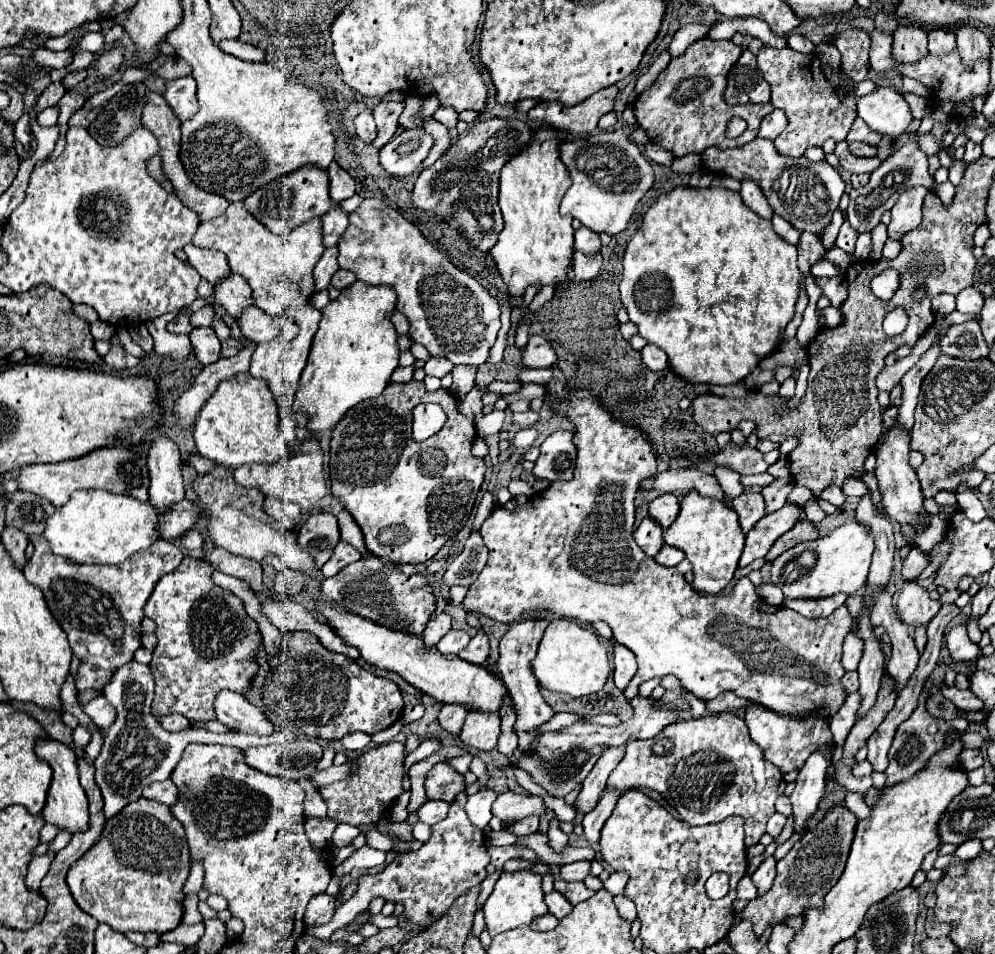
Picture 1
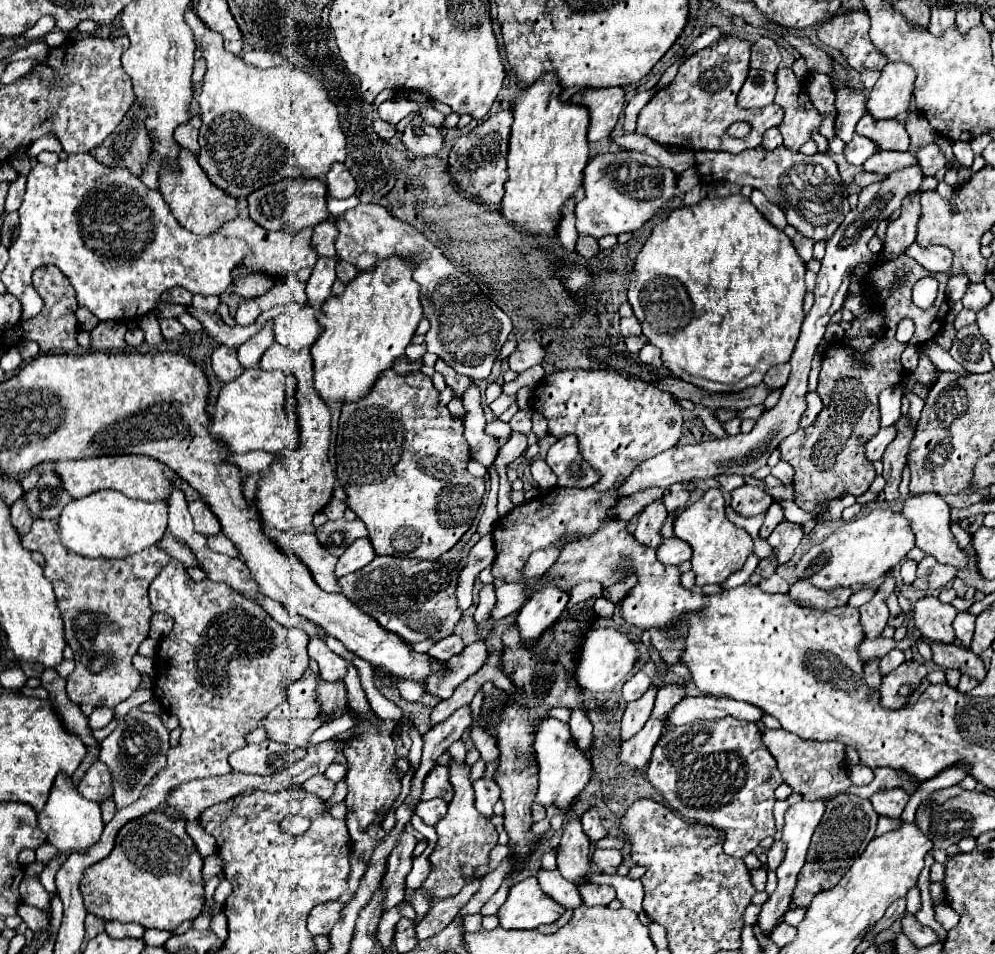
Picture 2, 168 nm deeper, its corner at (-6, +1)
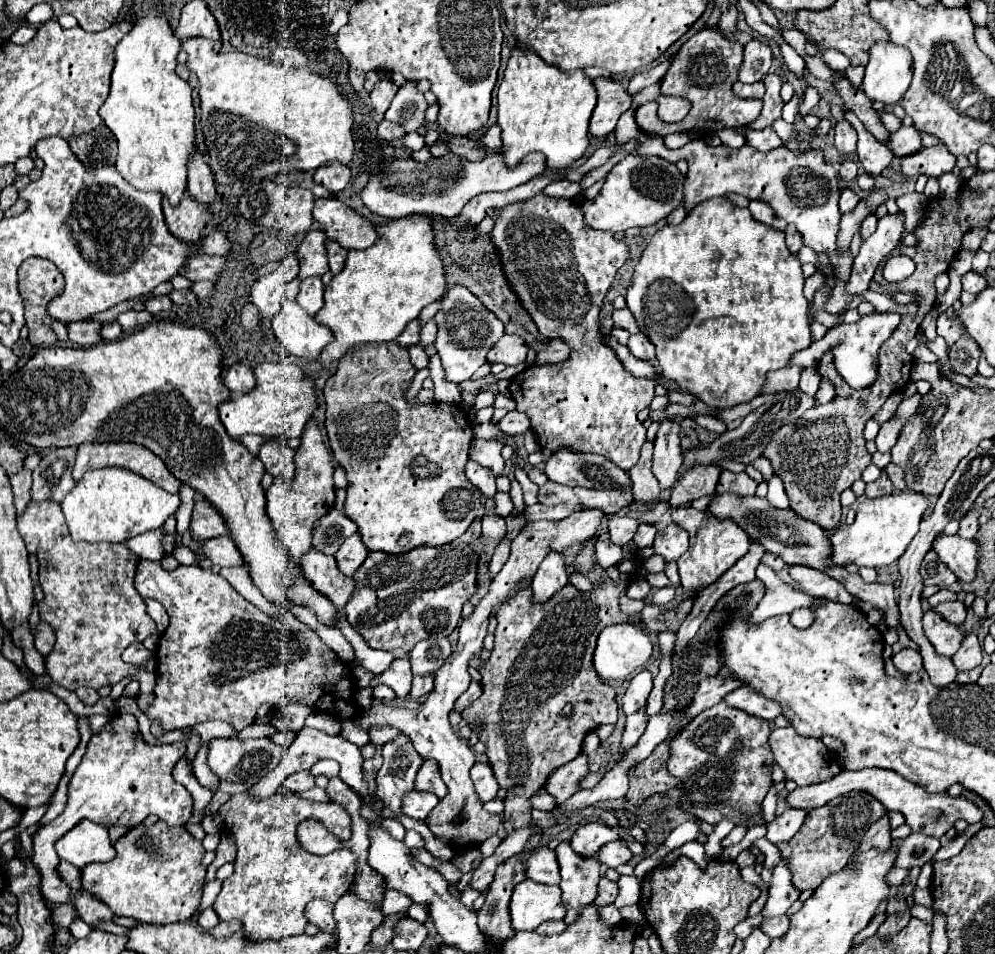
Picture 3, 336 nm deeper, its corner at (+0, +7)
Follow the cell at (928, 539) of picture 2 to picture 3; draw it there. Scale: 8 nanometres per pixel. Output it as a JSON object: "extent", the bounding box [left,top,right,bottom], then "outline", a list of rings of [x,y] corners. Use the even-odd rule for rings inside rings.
{"extent":[932,535,976,581],"outline":[[[938,535],[932,549],[960,581],[972,581],[976,577],[976,541],[968,541],[958,535]]]}

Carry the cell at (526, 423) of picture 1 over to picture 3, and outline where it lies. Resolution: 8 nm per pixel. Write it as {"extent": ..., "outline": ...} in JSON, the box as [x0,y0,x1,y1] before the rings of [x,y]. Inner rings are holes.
{"extent":[500,409,530,435],"outline":[[[514,409],[510,413],[506,413],[502,419],[500,419],[500,429],[508,435],[518,435],[518,433],[526,433],[530,429],[530,421],[526,417],[526,413]]]}

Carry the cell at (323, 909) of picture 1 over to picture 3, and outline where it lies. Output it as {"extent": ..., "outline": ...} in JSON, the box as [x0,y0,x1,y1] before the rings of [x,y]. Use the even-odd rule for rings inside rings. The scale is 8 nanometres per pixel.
{"extent":[306,899,336,933],"outline":[[[314,899],[306,905],[306,919],[310,923],[314,923],[320,931],[324,933],[332,933],[336,929],[336,921],[332,917],[332,909],[334,905],[322,899]]]}

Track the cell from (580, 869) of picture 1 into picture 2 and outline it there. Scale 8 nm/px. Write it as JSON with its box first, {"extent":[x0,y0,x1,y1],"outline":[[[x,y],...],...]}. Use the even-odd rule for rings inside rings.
{"extent":[592,849,622,869],"outline":[[[596,849],[594,855],[592,855],[592,863],[598,869],[618,867],[622,863],[622,853],[618,849]]]}

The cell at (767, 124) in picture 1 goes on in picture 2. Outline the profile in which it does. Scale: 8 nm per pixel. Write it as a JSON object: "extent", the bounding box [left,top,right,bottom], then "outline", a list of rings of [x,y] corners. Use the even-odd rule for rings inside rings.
{"extent":[762,127,782,151],"outline":[[[774,127],[774,129],[768,129],[766,133],[764,133],[764,141],[762,141],[762,147],[764,149],[768,149],[768,151],[772,151],[772,149],[776,149],[776,147],[780,147],[782,145],[782,135],[780,135],[780,131]]]}

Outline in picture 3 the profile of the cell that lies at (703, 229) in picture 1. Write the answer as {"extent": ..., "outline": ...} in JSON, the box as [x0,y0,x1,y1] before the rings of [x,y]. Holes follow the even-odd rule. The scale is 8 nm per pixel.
{"extent":[626,197,812,409],"outline":[[[714,197],[694,207],[680,225],[664,225],[656,231],[634,269],[626,303],[640,331],[656,345],[660,373],[714,409],[754,399],[768,371],[786,367],[792,353],[812,343],[808,301],[802,295],[802,265],[798,255],[792,255],[786,247],[782,233],[786,225],[764,201],[738,207],[726,197]],[[656,281],[670,283],[672,293],[648,293],[648,285]]]}

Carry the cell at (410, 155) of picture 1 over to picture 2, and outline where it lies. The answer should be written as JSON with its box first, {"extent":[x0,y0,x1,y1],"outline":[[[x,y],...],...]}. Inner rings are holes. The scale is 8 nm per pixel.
{"extent":[402,113,442,155],"outline":[[[418,113],[414,119],[406,125],[406,131],[402,135],[402,143],[406,149],[410,149],[416,155],[436,155],[442,149],[442,135],[440,131],[426,123]]]}

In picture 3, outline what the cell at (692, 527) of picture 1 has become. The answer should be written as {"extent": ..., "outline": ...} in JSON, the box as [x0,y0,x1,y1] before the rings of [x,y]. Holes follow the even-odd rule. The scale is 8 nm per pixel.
{"extent":[672,505,750,593],"outline":[[[690,505],[672,509],[672,521],[688,531],[690,535],[690,549],[678,559],[678,571],[682,579],[682,587],[688,593],[698,591],[700,587],[706,587],[714,583],[726,569],[730,569],[750,547],[750,537],[734,525],[734,521],[718,521],[716,517],[710,517],[706,511],[698,511]]]}

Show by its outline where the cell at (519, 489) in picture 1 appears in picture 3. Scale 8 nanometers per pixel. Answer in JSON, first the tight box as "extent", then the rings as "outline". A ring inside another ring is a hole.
{"extent":[469,438,504,477],"outline":[[[474,438],[469,451],[469,459],[489,468],[497,477],[504,469],[504,459],[501,450],[504,444],[496,440]]]}

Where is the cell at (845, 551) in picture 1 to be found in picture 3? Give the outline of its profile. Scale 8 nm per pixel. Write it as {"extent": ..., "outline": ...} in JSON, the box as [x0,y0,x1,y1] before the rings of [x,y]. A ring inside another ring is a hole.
{"extent":[830,493,928,567],"outline":[[[896,493],[878,499],[862,499],[852,525],[840,525],[830,535],[834,565],[856,567],[884,567],[894,563],[918,533],[918,525],[928,509],[928,501],[920,493]]]}

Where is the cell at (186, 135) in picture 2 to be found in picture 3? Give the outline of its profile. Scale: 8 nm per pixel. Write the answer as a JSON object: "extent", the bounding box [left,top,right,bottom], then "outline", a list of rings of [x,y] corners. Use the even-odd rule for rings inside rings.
{"extent":[188,151,214,203],"outline":[[[194,151],[190,153],[190,165],[188,165],[188,189],[190,195],[196,197],[202,203],[214,203],[214,179],[210,173],[210,167],[204,163],[202,153]]]}

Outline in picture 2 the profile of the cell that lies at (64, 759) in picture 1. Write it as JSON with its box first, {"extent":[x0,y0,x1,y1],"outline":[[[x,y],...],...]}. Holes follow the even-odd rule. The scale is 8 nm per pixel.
{"extent":[38,775,104,853],"outline":[[[64,775],[56,777],[56,783],[50,791],[46,807],[38,813],[38,825],[48,835],[46,841],[52,843],[58,849],[58,853],[84,853],[88,847],[100,841],[102,829],[104,829],[100,805],[80,797],[78,789]]]}

